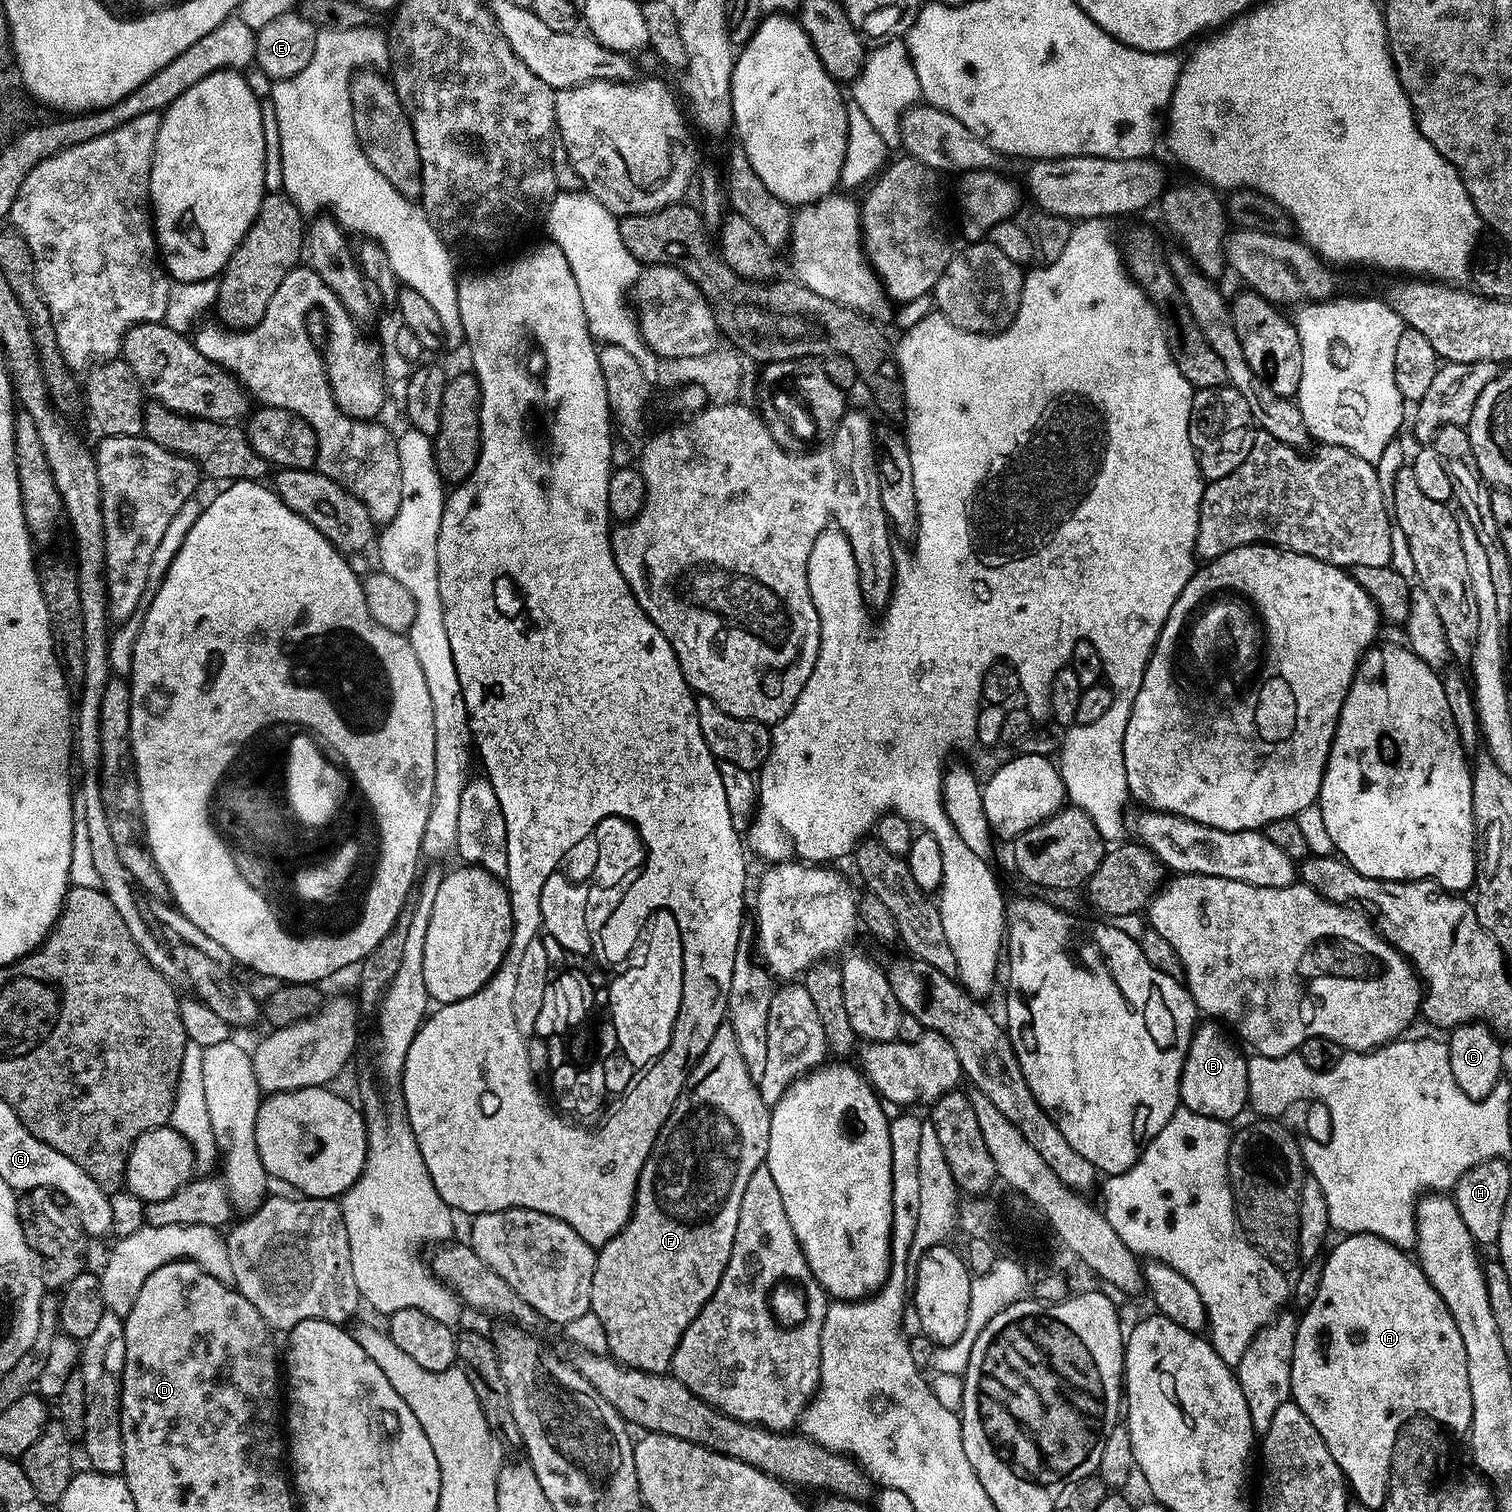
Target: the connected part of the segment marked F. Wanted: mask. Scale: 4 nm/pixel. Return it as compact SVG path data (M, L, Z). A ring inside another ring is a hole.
M725 1022L718 1026L710 1046L698 1058L698 1062L688 1073L684 1088L680 1091L680 1097L672 1107L672 1113L666 1118L646 1162L642 1166L640 1181L636 1184L636 1200L632 1203L632 1217L628 1225L622 1229L610 1242L606 1242L603 1248L596 1253L596 1265L594 1266L594 1282L590 1286L590 1311L596 1315L598 1322L602 1322L602 1330L606 1330L606 1342L608 1343L607 1355L611 1356L618 1364L624 1364L628 1368L637 1368L643 1372L667 1373L672 1367L672 1355L690 1322L706 1306L706 1302L714 1294L722 1274L726 1270L726 1262L730 1262L730 1250L734 1246L734 1230L738 1230L738 1209L742 1207L742 1194L746 1185L750 1182L750 1174L758 1170L768 1158L770 1146L770 1111L769 1101L764 1101L762 1093L756 1089L754 1073L746 1066L742 1058L742 1050L738 1050L738 1042L734 1042L734 1030Z

